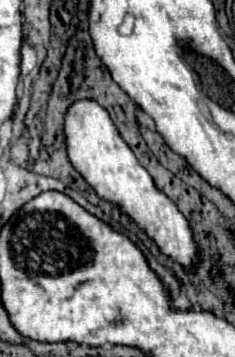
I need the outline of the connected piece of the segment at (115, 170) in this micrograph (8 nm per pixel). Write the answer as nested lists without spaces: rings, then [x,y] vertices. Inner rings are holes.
[[[77,101],[67,111],[65,133],[71,163],[99,193],[99,197],[119,205],[123,213],[127,213],[159,245],[161,253],[181,265],[191,265],[191,261],[195,261],[195,241],[191,241],[187,219],[179,213],[179,209],[175,209],[175,203],[165,193],[155,189],[147,169],[139,165],[133,151],[119,137],[109,113],[95,101]]]

